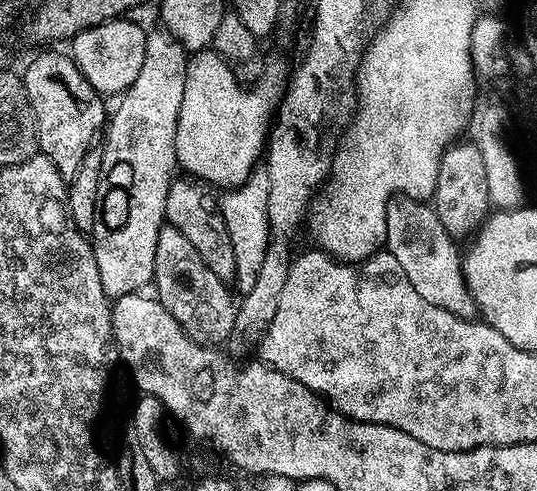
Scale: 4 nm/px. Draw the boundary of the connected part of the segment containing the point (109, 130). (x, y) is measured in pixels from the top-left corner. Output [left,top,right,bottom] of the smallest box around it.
[89,32,189,299]

